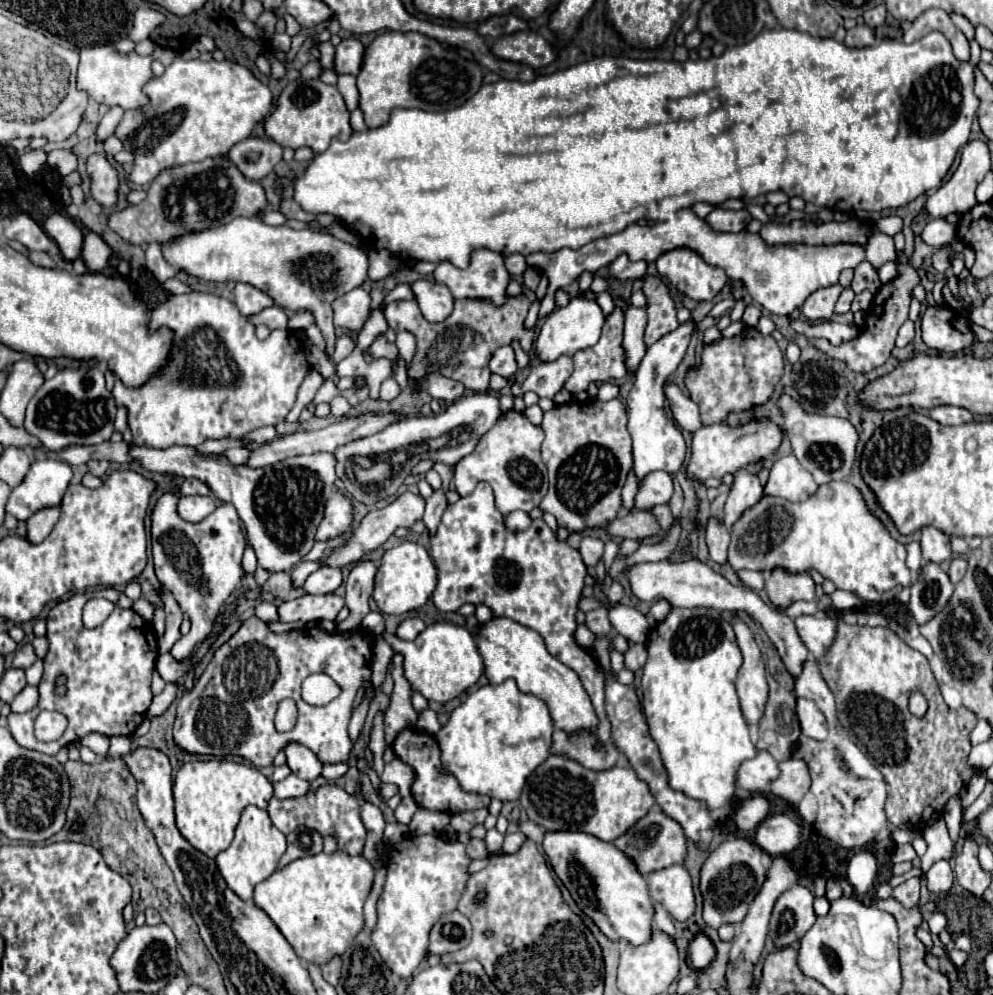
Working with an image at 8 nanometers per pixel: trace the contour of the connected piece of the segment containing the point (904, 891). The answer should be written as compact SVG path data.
M919 877L907 879L905 883L893 889L893 897L903 903L905 907L915 907L919 903Z

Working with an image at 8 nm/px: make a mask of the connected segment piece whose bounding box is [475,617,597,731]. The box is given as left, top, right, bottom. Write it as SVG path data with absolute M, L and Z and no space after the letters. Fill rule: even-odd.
M493 617L487 623L477 625L475 639L479 645L479 655L485 663L485 677L489 683L503 683L505 679L513 677L523 693L545 701L557 729L575 731L597 725L597 715L591 707L587 691L579 681L579 675L563 665L557 657L551 657L551 653L547 653L547 647L543 645L543 637L539 637L539 633L507 617Z

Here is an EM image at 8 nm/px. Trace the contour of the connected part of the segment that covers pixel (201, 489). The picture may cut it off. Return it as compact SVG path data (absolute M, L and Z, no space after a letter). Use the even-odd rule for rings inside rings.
M185 479L181 485L181 495L211 495L211 489L207 489L207 483L199 479Z

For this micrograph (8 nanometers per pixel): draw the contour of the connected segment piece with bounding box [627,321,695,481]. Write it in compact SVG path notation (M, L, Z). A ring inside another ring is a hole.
M687 321L687 323L679 325L675 331L661 337L655 345L647 347L647 353L635 373L635 383L627 397L627 413L629 413L629 433L633 437L633 457L635 457L633 473L637 475L639 481L643 481L643 477L655 469L663 469L667 473L677 473L685 463L687 445L685 445L681 429L675 425L675 421L671 421L665 415L663 385L665 385L667 377L679 367L679 363L687 351L693 327L695 327L693 321Z

